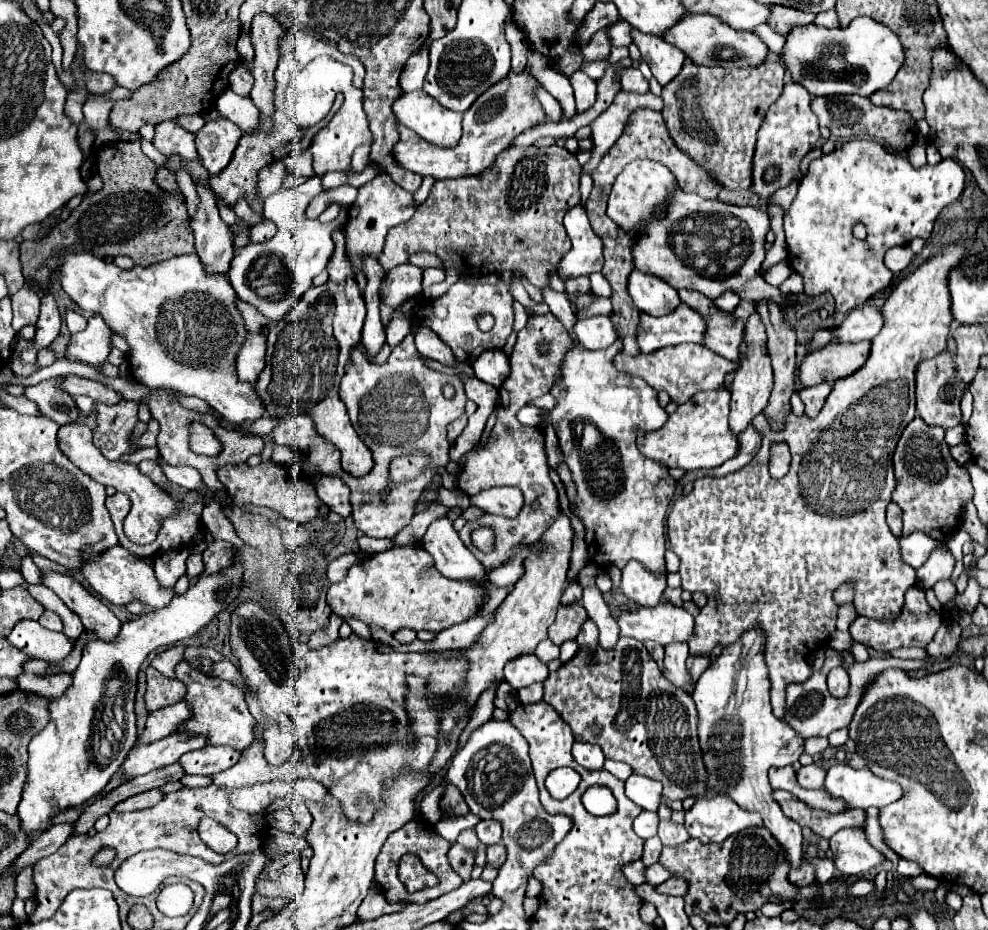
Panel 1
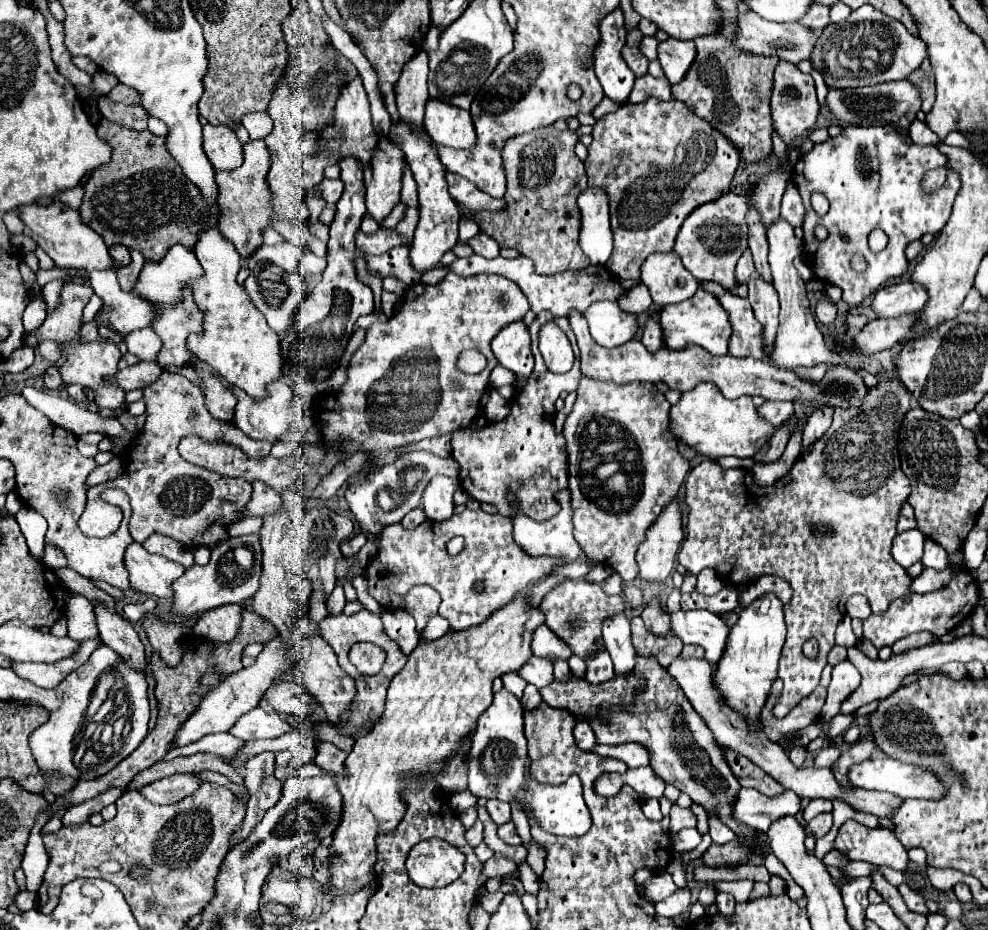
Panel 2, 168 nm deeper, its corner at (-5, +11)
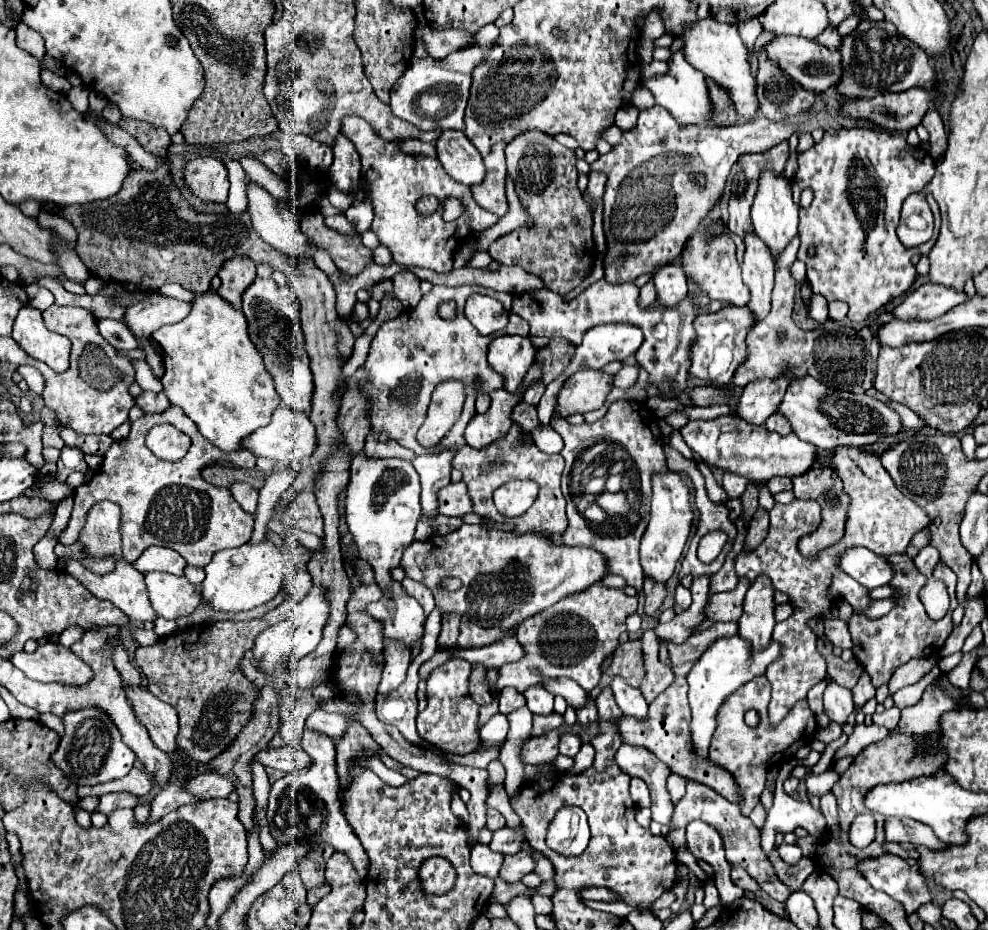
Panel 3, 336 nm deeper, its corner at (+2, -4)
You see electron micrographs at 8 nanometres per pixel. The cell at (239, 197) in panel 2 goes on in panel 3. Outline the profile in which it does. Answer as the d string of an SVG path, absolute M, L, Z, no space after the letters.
M234 256L226 260L226 264L222 264L218 276L222 278L222 286L218 288L218 294L236 308L242 308L242 292L256 278L254 260L246 260L246 256Z

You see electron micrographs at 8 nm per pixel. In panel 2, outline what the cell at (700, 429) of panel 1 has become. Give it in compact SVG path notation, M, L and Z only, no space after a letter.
M699 383L695 389L685 391L681 401L671 407L669 413L671 433L697 449L697 453L717 459L717 457L755 457L759 449L775 435L777 425L761 419L751 397L725 399L713 383Z

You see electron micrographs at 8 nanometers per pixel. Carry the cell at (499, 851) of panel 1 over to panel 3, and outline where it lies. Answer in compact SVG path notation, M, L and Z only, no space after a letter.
M502 828L502 830L494 832L490 848L500 854L514 854L514 852L520 852L524 838L526 838L524 832L514 832L510 828Z

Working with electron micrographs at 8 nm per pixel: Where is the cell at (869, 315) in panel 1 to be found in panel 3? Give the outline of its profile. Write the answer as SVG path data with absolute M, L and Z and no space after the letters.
M922 284L920 288L912 290L896 308L892 308L890 316L896 320L932 320L964 300L966 294L958 294L952 288L940 284Z

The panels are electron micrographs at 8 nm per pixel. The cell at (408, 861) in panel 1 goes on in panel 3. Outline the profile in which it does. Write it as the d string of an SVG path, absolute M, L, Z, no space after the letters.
M432 856L430 860L420 864L418 880L422 886L422 892L426 894L446 894L450 888L454 888L454 866L446 862L440 856Z

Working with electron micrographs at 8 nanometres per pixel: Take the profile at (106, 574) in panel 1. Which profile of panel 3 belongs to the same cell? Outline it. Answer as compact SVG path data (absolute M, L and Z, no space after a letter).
M146 572L144 574L148 598L158 616L176 620L180 616L192 614L200 604L196 586L184 576L174 576L166 572Z

